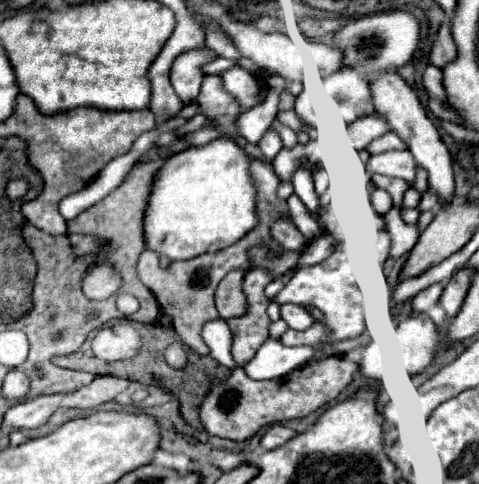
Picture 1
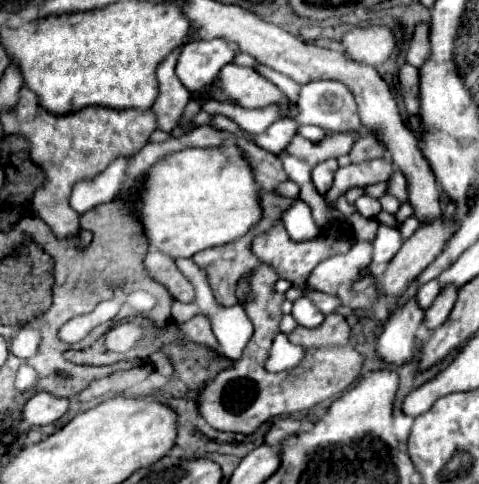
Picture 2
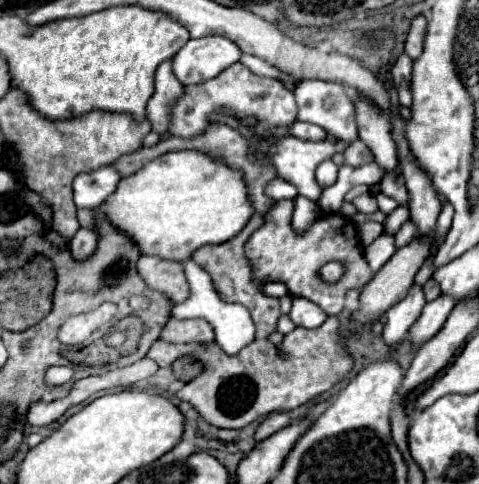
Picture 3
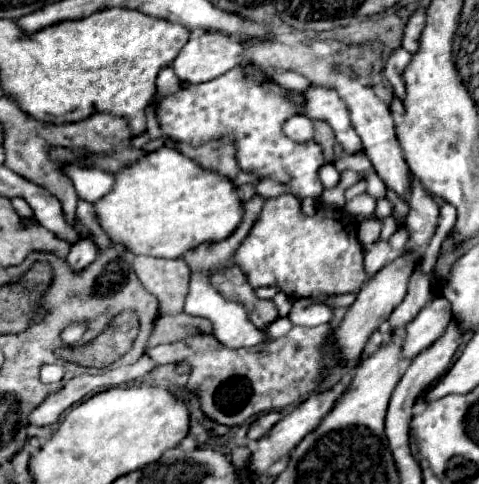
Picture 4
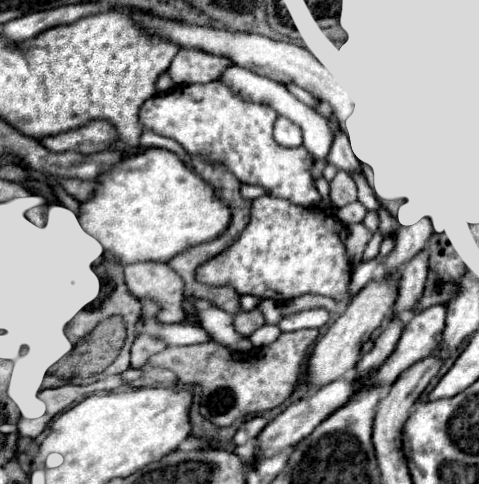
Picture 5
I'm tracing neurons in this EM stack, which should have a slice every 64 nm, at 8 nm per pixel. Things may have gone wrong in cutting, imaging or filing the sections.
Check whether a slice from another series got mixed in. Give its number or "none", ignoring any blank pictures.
none

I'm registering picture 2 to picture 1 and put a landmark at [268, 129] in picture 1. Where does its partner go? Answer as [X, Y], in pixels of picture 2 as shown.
[277, 126]

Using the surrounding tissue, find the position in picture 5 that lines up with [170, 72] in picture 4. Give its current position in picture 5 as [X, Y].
[165, 76]

